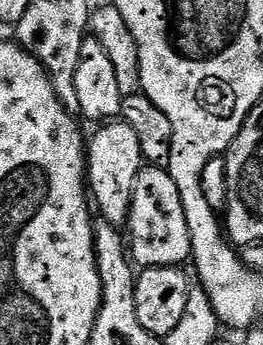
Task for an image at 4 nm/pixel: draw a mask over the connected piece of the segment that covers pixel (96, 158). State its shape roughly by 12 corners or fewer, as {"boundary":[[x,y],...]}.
{"boundary":[[103,123],[86,142],[99,217],[128,221],[146,165],[134,128]]}

